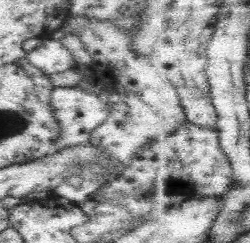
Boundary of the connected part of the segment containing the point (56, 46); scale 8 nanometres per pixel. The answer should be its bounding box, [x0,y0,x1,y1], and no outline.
[24,38,74,75]

